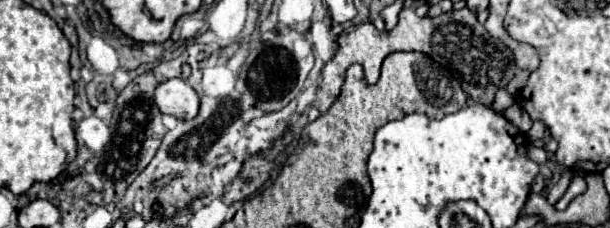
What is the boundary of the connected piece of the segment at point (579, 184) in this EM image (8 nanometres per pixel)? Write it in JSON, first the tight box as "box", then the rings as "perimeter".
{"box":[555,175,587,211],"perimeter":[[[573,175],[573,179],[571,179],[571,185],[569,185],[569,189],[565,191],[565,195],[555,203],[555,209],[557,211],[563,211],[577,195],[581,195],[583,191],[585,191],[585,187],[587,187],[587,183],[585,183],[585,177],[581,177],[581,175]]]}

